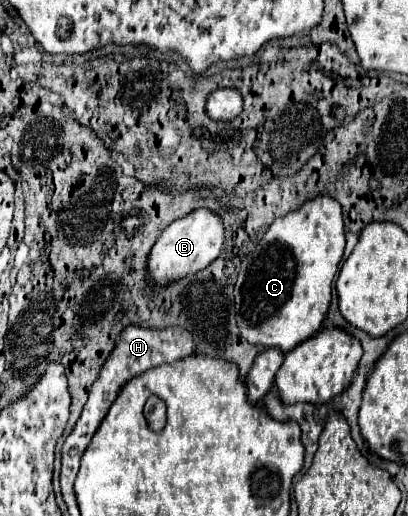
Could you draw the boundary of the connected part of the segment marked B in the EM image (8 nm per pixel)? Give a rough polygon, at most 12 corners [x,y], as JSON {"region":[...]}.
{"region":[[194,209],[162,231],[148,275],[172,283],[220,257],[216,211]]}

